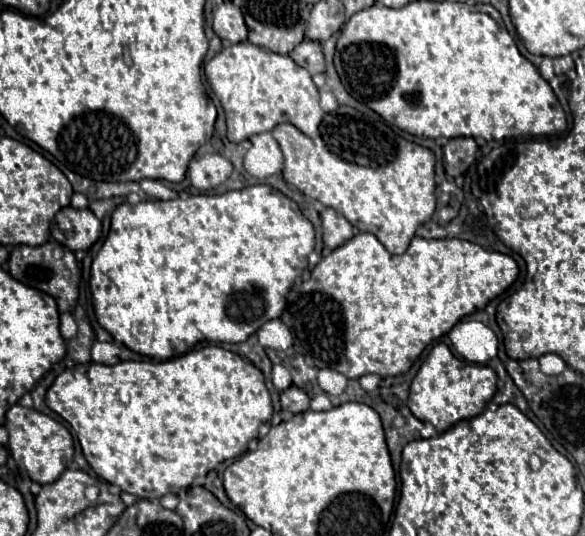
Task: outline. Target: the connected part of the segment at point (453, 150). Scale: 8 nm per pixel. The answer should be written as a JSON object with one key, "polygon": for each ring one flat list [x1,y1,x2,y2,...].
{"polygon":[[470,137,450,139,444,145,444,157,442,157,446,173,452,177,462,175,474,163,476,149,478,149,476,141]]}

